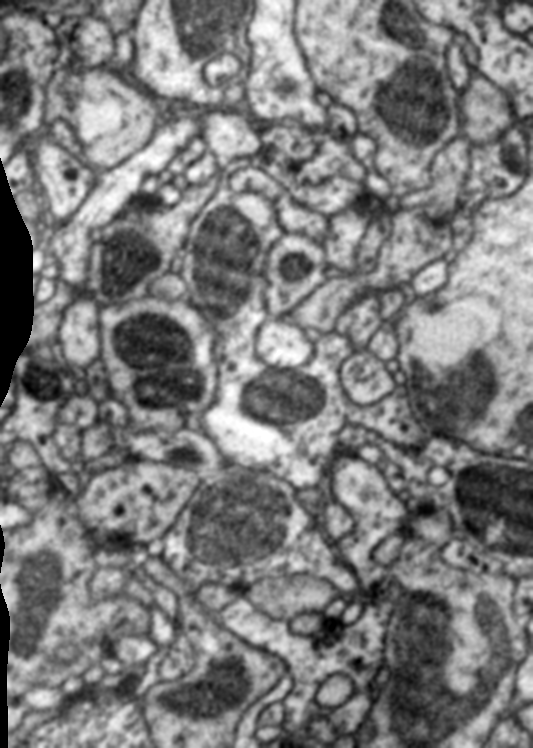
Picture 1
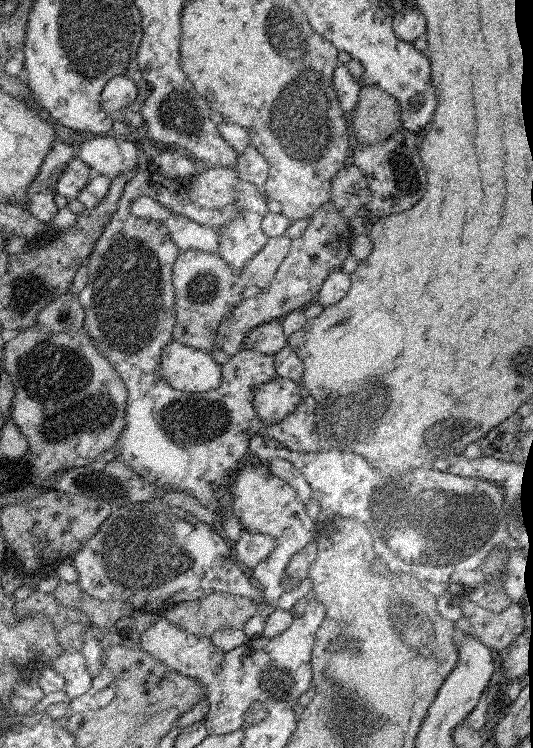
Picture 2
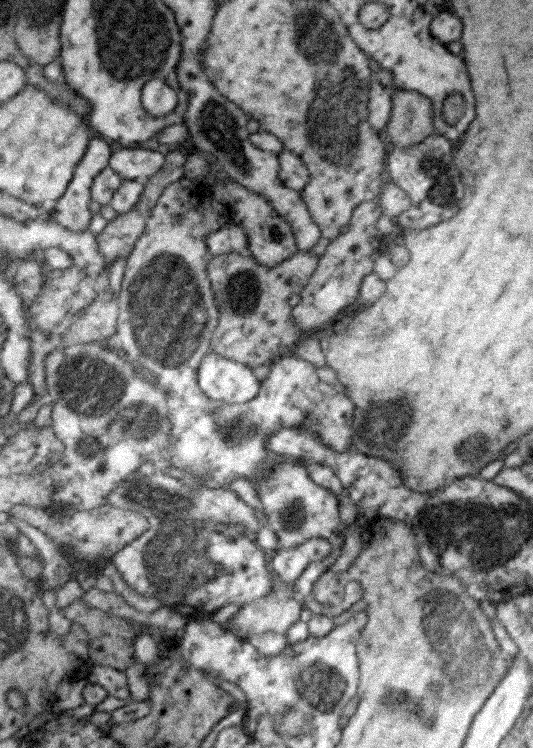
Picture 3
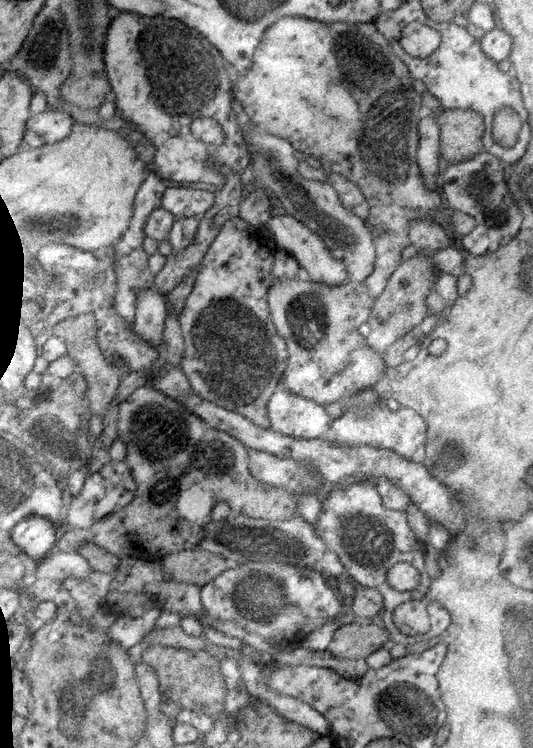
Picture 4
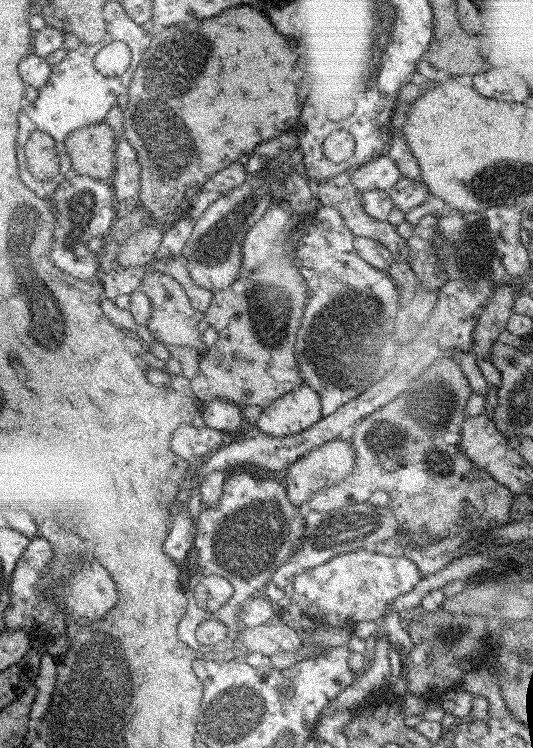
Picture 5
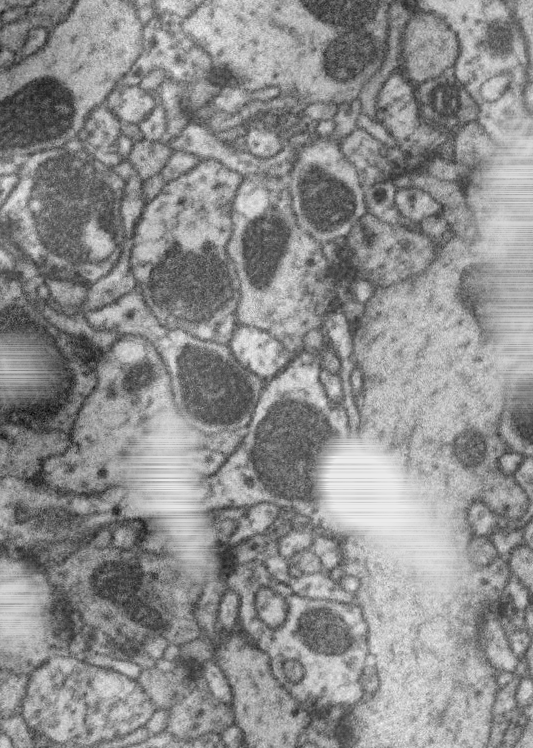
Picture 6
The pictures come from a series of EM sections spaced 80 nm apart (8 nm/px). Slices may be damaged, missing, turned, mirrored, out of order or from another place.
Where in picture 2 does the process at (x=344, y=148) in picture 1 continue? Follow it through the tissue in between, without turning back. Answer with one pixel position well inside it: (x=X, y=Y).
(x=215, y=188)

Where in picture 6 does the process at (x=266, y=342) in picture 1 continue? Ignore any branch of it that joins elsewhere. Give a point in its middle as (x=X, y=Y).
(x=264, y=355)

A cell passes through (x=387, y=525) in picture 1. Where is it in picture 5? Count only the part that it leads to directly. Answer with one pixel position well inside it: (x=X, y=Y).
(x=253, y=529)

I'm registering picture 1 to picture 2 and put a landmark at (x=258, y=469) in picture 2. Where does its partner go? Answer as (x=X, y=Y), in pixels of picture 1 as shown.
(x=348, y=449)

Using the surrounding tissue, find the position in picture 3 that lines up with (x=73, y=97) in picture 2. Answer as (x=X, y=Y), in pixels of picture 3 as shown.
(x=108, y=107)

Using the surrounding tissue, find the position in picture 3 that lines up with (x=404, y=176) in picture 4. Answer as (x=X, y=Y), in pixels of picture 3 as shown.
(x=350, y=149)

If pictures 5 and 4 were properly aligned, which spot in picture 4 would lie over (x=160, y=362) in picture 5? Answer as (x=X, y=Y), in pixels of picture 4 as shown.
(x=423, y=347)

